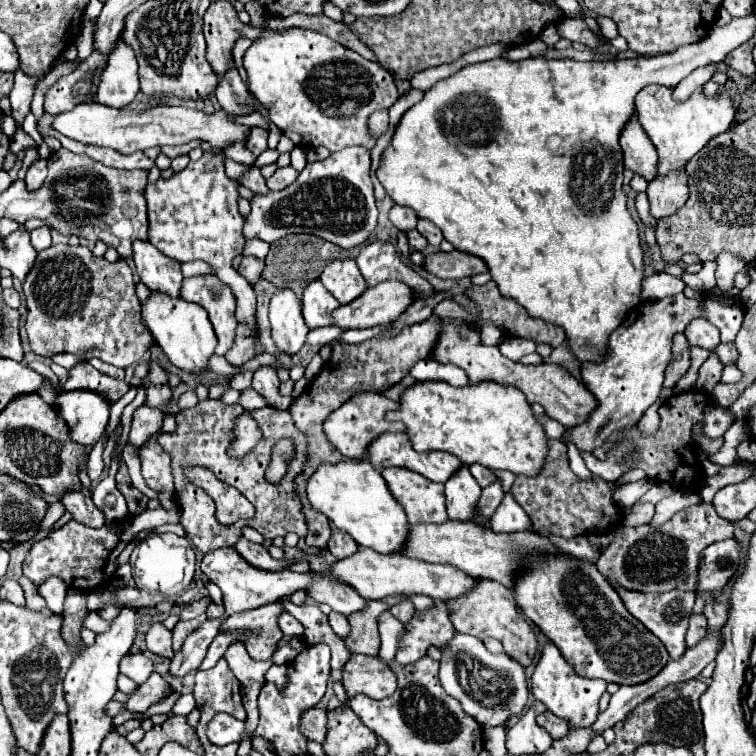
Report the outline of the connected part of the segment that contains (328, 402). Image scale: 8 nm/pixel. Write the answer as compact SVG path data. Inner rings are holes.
M432 315L430 319L404 327L400 333L380 333L374 339L350 345L350 343L338 343L332 341L332 357L328 363L324 363L322 371L310 381L310 385L306 387L306 391L292 401L290 405L290 415L296 423L296 427L300 431L306 433L308 437L308 449L310 449L310 461L304 467L304 473L300 477L296 477L296 487L298 487L298 495L300 501L304 505L304 515L306 515L306 523L308 523L308 537L306 543L310 547L316 549L326 549L328 537L330 537L330 525L328 519L324 515L320 515L318 511L312 509L312 505L308 503L306 497L306 479L308 475L312 475L312 471L316 467L320 467L320 463L338 463L344 461L342 453L326 439L324 435L324 421L328 419L328 415L332 411L336 411L336 407L344 405L348 399L352 399L358 393L364 391L376 391L376 393L384 393L386 389L394 387L396 383L400 383L412 369L412 365L420 359L428 359L428 355L432 355L432 347L436 347L436 339L440 339L440 317Z

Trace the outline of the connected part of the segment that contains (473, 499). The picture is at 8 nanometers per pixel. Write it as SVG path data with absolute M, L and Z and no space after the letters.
M468 465L460 467L460 471L448 479L446 483L446 509L448 519L452 521L472 521L476 513L476 505L480 499L480 485L470 475Z

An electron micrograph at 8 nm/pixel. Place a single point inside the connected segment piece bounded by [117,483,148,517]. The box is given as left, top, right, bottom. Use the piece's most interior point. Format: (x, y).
(136, 501)

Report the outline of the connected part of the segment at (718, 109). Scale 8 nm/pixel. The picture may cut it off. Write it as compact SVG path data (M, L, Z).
M648 85L636 95L638 123L654 143L660 157L658 177L684 167L684 163L688 163L688 159L692 159L712 137L724 133L736 115L734 97L728 91L706 95L704 87L698 87L686 101L674 101L672 91L674 89L670 87Z

